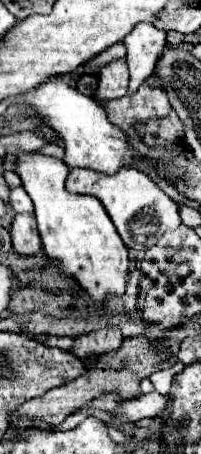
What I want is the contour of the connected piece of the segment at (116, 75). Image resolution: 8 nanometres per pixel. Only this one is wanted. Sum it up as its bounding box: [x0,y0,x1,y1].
[94,57,128,101]

